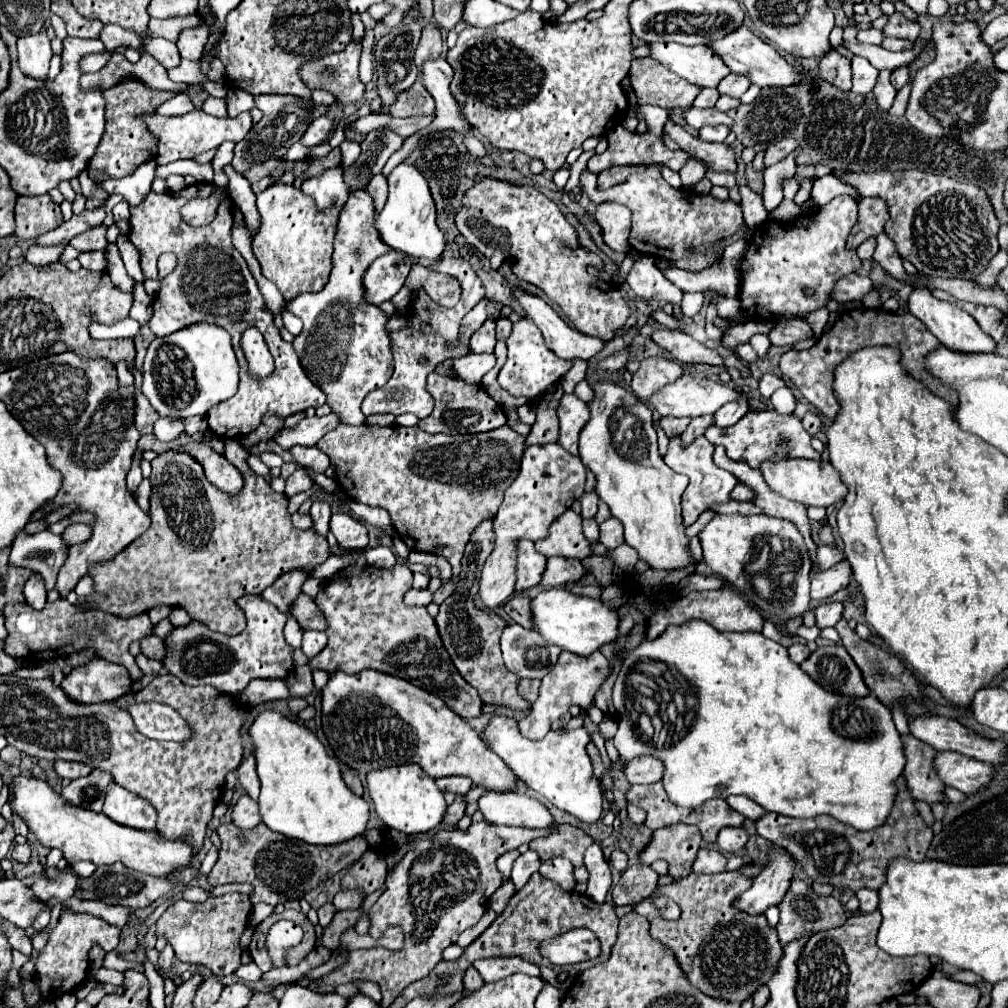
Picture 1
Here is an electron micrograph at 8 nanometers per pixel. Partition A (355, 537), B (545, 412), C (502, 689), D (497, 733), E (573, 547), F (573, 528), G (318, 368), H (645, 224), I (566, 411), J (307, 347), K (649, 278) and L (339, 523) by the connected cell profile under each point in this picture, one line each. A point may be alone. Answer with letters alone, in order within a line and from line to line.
A L
B
C
D
E F
G J
H
I
K

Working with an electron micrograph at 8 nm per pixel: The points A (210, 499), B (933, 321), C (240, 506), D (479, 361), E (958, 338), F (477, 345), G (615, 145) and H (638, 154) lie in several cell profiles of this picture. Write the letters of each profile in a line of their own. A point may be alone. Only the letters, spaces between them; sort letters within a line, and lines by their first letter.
A C
B E
D
F
G H

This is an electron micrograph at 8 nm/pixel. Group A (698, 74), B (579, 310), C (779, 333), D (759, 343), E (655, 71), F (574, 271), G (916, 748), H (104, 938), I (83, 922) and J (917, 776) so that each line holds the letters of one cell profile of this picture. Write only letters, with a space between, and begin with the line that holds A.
A
B F
C
D
E
G J
H I

